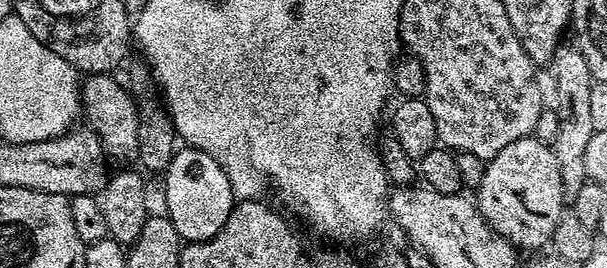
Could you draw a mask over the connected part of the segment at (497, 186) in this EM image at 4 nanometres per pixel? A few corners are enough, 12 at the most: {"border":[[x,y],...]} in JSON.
{"border":[[535,136],[487,159],[474,202],[515,247],[547,247],[562,172]]}

